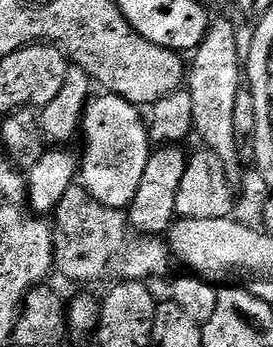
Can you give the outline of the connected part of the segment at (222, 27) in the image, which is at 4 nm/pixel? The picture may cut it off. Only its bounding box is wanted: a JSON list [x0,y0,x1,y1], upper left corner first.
[189,17,245,174]

